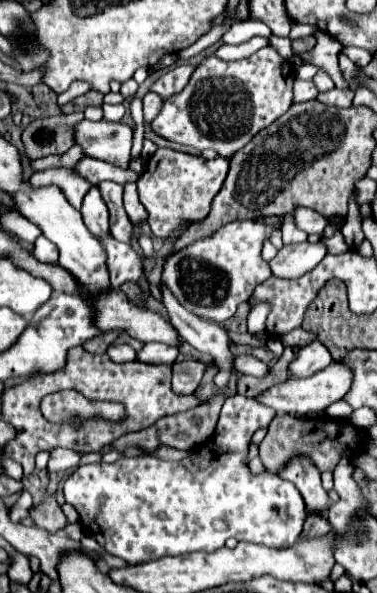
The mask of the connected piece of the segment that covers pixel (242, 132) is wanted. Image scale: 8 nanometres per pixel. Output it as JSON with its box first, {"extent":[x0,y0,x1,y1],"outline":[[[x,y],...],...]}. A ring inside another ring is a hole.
{"extent":[151,45,295,159],"outline":[[[269,45],[259,49],[257,53],[253,53],[247,59],[229,61],[229,63],[211,55],[211,57],[203,59],[203,63],[191,75],[189,85],[179,95],[165,99],[163,111],[153,119],[151,127],[157,135],[161,135],[169,141],[189,145],[195,149],[215,149],[221,157],[229,159],[237,149],[245,147],[255,137],[257,131],[271,125],[275,119],[279,119],[291,107],[293,81],[295,81],[293,65],[285,59],[279,59],[279,53]]]}

